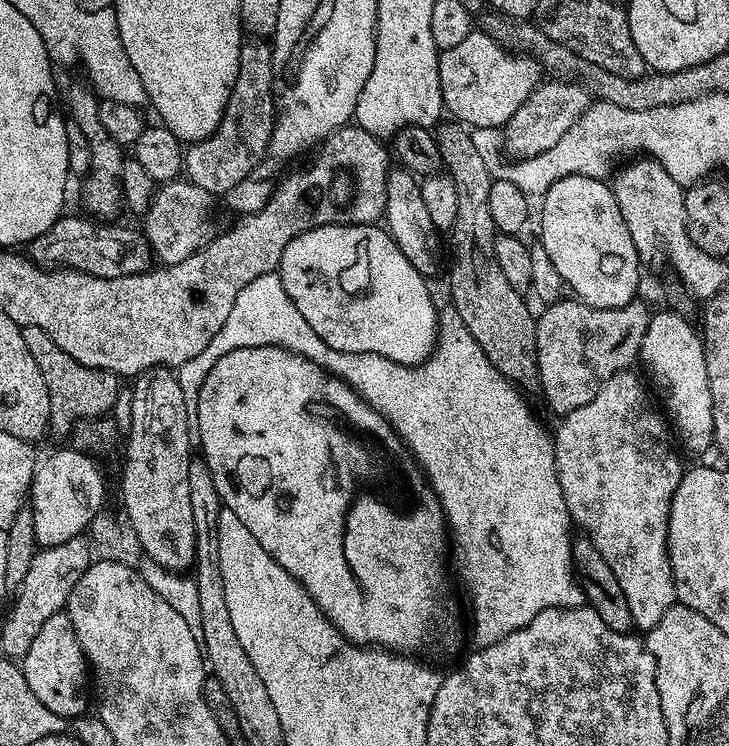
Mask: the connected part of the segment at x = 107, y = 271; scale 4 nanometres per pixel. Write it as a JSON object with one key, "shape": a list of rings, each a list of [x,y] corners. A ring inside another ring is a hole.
{"shape":[[[63,215],[46,233],[26,246],[29,259],[42,268],[72,268],[94,277],[116,278],[147,271],[154,257],[144,234],[124,226],[98,226],[89,217]]]}

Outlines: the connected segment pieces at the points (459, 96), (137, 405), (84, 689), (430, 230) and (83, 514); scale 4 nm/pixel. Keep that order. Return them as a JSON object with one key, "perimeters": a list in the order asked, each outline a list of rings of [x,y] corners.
{"perimeters":[[[[473,30],[458,42],[458,46],[450,46],[450,50],[440,52],[438,78],[442,82],[442,98],[444,107],[449,113],[453,112],[459,123],[473,128],[503,129],[504,125],[514,118],[514,110],[530,98],[530,94],[542,83],[542,65],[532,56],[509,52],[500,45],[499,40],[487,31]]],[[[163,366],[151,368],[145,372],[141,372],[139,376],[135,377],[133,384],[136,385],[131,385],[130,388],[132,394],[132,424],[126,429],[126,444],[128,440],[128,449],[124,452],[124,477],[120,480],[120,492],[124,495],[125,513],[123,512],[123,515],[126,517],[129,527],[131,527],[134,534],[137,535],[140,548],[147,559],[158,562],[158,566],[162,566],[169,573],[176,572],[175,574],[184,574],[187,573],[196,562],[194,510],[190,510],[190,462],[194,458],[194,436],[190,431],[190,409],[186,406],[186,398],[182,394],[182,386],[178,382],[176,372],[173,371],[173,369]]],[[[67,611],[54,614],[38,630],[34,642],[30,642],[30,650],[22,657],[22,667],[30,690],[38,694],[38,702],[54,710],[54,714],[76,718],[87,709],[84,707],[88,704],[88,692],[90,696],[90,669]]],[[[407,170],[389,171],[388,173],[388,197],[384,207],[383,223],[392,241],[406,254],[410,266],[418,270],[426,278],[433,278],[440,272],[440,259],[445,259],[446,252],[440,249],[441,229],[434,226],[430,213],[422,203],[422,194],[417,177]]],[[[65,446],[61,452],[52,452],[39,461],[36,475],[32,477],[30,507],[34,514],[34,538],[40,548],[70,542],[70,538],[84,536],[92,519],[105,511],[104,499],[108,484],[97,461],[84,452]]]]}

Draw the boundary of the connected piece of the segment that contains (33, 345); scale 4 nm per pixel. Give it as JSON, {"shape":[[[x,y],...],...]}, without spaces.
{"shape":[[[23,326],[22,339],[26,342],[26,350],[34,354],[34,362],[38,370],[42,370],[42,378],[46,378],[46,390],[50,394],[50,422],[51,435],[67,437],[82,418],[107,416],[112,411],[114,402],[122,391],[121,377],[113,372],[98,370],[90,366],[82,366],[70,354],[66,354],[52,341],[46,330],[38,330],[38,326]]]}

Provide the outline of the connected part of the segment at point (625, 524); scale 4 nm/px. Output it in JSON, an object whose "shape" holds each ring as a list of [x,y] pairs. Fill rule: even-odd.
{"shape":[[[625,370],[614,374],[614,378],[610,378],[586,406],[578,406],[578,410],[563,417],[556,432],[554,428],[554,443],[556,473],[571,523],[575,527],[577,524],[584,531],[581,533],[598,546],[598,554],[602,554],[610,570],[614,570],[614,578],[618,578],[618,586],[622,586],[622,594],[626,594],[633,625],[637,629],[651,630],[666,618],[666,610],[677,603],[674,574],[668,557],[668,519],[674,490],[678,490],[678,482],[686,468],[680,465],[681,453],[670,439],[665,417],[658,411],[645,381],[640,381],[634,373]]]}

